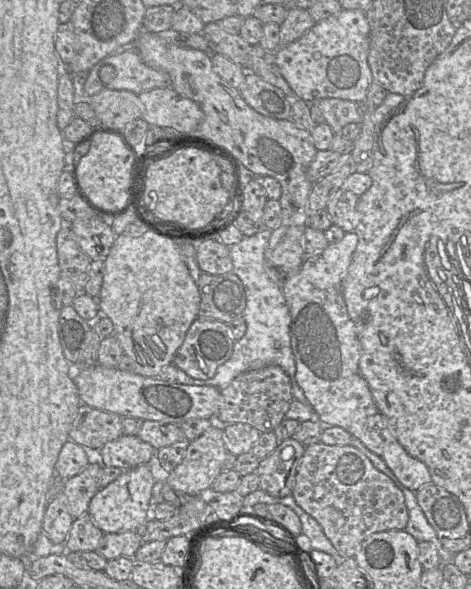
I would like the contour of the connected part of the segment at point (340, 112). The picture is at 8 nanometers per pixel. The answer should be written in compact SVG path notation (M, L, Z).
M323 98L317 101L325 122L332 128L334 134L341 134L344 126L350 123L362 123L357 103L340 98Z

